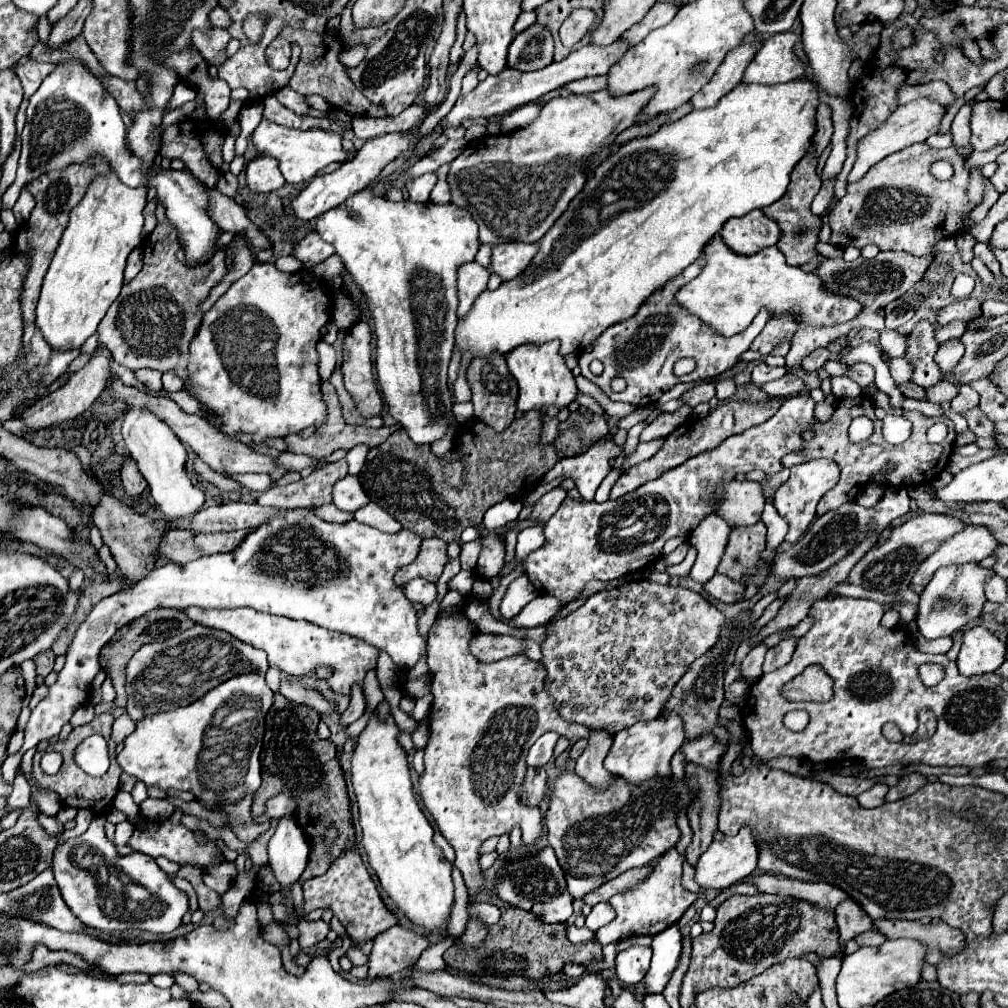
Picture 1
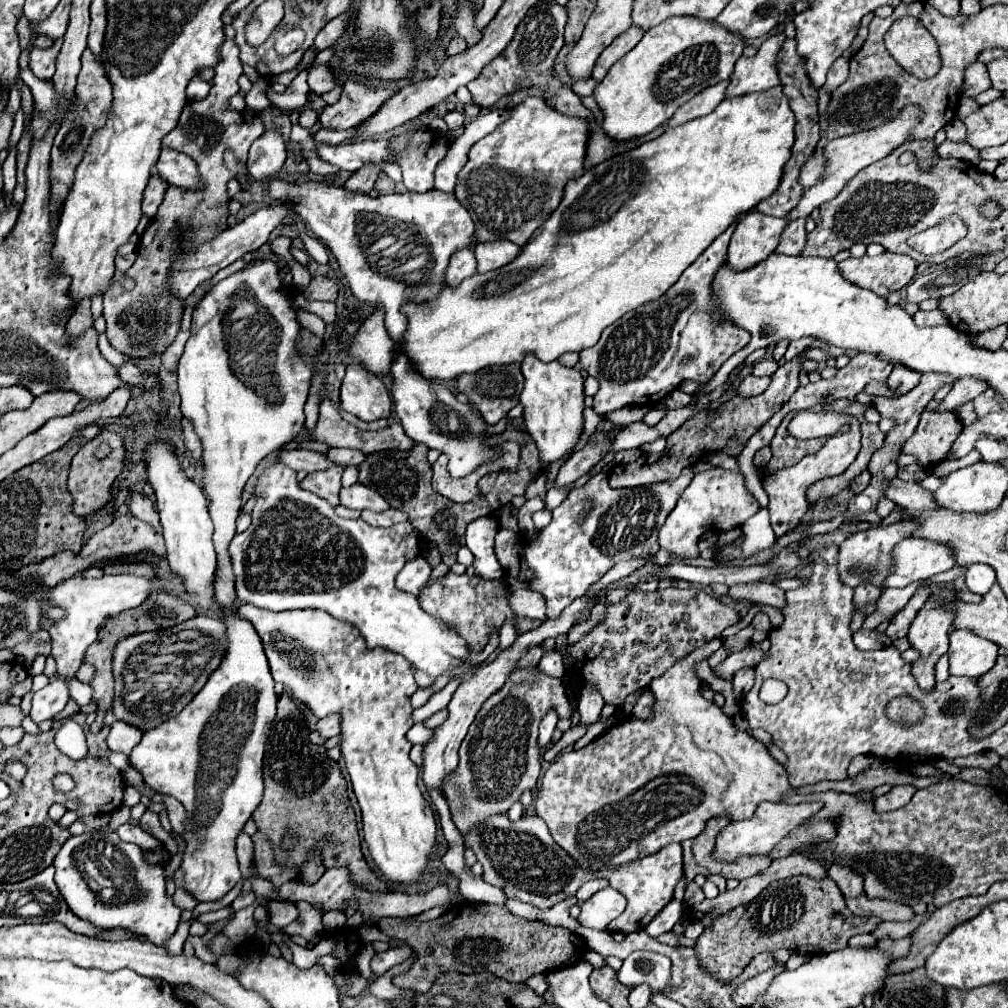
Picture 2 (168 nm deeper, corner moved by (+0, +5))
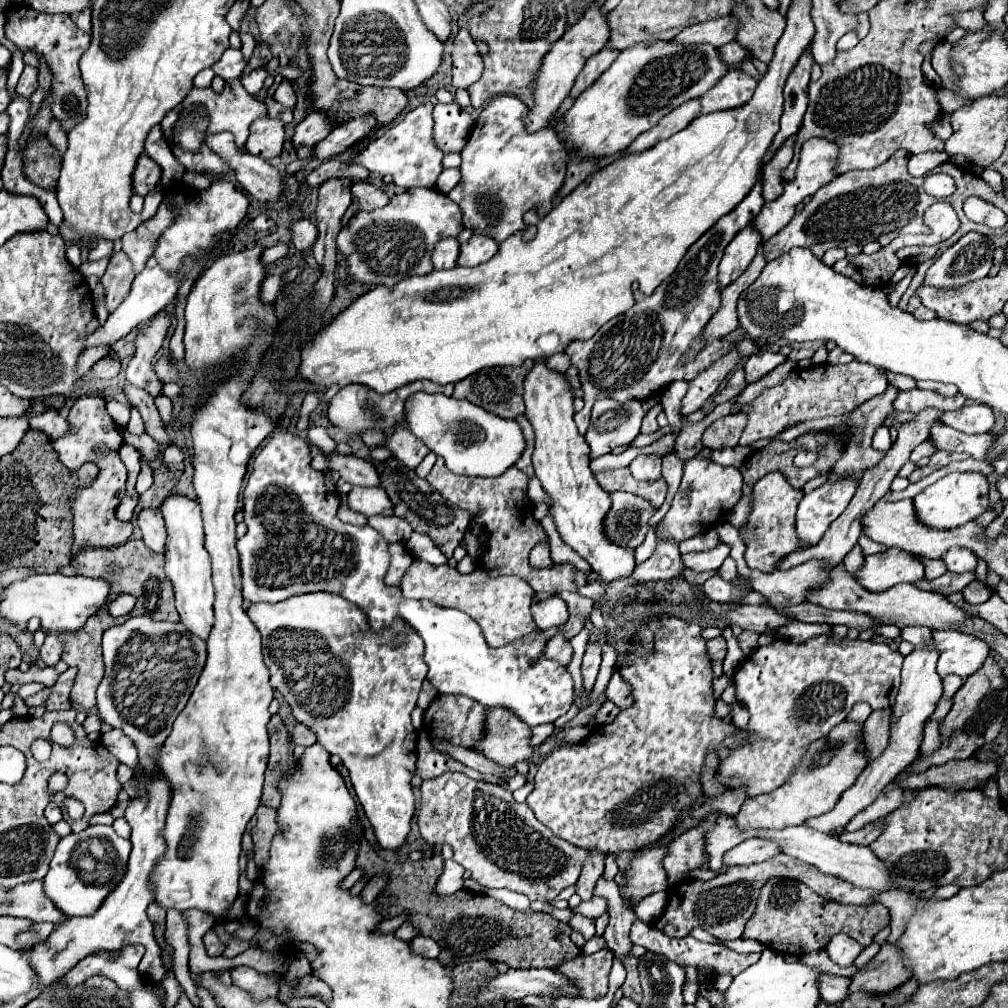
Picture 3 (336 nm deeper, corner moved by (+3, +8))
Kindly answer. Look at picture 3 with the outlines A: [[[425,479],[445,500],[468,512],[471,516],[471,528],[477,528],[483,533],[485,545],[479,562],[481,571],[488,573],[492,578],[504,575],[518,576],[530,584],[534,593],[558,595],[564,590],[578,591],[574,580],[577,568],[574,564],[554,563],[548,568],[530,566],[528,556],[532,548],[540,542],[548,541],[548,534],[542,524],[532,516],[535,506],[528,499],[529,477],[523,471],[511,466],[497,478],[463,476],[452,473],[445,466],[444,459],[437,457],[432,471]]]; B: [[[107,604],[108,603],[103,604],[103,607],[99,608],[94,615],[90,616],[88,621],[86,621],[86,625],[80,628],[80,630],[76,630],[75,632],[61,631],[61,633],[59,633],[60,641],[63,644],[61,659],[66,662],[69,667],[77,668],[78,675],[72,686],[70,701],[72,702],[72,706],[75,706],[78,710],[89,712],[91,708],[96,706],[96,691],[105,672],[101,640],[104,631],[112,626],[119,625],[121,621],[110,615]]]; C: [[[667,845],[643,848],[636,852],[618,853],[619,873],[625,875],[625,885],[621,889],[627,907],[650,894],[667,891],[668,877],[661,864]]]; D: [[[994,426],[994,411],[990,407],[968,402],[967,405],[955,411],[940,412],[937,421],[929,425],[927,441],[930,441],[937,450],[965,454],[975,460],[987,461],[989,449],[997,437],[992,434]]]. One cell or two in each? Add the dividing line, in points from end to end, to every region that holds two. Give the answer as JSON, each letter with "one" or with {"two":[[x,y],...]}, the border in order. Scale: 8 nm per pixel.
{"A":"one","B":"one","C":"one","D":{"two":[[936,421],[940,421],[949,427],[965,433],[991,433]]}}

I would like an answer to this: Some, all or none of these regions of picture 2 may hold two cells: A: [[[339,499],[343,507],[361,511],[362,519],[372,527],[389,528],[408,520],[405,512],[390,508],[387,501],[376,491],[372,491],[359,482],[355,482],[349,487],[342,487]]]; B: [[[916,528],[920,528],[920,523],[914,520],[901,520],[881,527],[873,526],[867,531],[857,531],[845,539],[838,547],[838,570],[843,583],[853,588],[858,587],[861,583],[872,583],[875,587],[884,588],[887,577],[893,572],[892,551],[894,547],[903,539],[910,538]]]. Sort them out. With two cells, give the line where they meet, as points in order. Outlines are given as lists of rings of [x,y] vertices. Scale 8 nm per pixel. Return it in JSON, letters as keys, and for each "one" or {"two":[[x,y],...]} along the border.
{"A":{"two":[[389,508],[380,511],[365,508],[361,511]]},"B":"one"}

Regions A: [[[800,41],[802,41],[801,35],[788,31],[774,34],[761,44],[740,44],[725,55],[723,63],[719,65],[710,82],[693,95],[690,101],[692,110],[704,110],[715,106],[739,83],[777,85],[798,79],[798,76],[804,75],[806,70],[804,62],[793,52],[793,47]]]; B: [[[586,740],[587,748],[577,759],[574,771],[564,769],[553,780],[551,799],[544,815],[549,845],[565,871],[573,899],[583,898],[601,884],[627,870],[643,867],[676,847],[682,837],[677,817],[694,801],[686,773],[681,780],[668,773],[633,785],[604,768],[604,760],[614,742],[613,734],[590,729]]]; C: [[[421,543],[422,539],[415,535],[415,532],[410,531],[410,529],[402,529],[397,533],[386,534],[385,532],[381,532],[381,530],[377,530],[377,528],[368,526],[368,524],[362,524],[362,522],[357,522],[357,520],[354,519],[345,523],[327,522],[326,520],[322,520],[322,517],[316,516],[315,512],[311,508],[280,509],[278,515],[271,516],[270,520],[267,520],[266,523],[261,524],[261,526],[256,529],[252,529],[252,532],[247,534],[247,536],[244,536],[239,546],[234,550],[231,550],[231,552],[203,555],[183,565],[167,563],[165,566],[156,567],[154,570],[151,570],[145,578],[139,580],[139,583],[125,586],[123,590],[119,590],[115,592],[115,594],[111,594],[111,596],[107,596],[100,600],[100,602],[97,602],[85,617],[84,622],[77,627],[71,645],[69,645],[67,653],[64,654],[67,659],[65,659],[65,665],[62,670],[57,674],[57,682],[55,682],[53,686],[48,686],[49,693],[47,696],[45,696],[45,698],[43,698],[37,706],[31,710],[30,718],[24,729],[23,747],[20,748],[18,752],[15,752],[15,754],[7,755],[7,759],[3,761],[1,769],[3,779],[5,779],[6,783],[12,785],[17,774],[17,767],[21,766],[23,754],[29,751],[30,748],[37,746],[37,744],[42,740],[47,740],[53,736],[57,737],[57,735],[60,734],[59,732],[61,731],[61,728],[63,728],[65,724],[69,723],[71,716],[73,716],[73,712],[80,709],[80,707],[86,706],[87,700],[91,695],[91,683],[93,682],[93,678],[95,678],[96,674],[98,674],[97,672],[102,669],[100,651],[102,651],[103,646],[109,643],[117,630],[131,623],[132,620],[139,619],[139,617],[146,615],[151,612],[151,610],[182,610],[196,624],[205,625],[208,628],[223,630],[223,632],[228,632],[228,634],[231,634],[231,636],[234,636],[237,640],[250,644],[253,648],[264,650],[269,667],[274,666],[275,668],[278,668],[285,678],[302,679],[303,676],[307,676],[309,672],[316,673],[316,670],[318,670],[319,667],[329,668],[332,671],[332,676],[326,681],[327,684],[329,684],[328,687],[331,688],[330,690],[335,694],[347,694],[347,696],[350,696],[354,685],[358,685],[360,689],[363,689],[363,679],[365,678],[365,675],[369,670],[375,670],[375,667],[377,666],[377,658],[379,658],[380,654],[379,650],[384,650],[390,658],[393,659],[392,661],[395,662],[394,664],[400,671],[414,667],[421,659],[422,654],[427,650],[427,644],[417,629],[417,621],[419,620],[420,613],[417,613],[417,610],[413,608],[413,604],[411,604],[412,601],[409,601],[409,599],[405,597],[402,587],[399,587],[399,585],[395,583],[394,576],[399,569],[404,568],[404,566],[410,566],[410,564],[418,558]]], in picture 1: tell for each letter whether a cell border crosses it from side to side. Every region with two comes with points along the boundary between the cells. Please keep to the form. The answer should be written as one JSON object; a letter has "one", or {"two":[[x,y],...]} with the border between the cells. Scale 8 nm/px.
{"A":{"two":[[759,44],[758,49],[742,72],[742,82]]},"B":{"two":[[574,770],[582,779],[592,786],[599,788],[607,787],[612,775]]},"C":{"two":[[183,610],[192,606],[253,607],[354,635],[378,650]]}}

